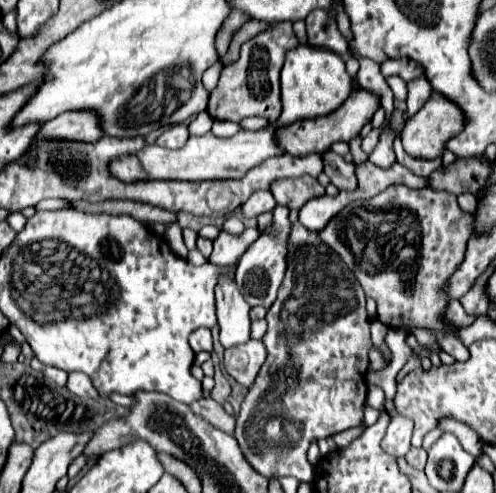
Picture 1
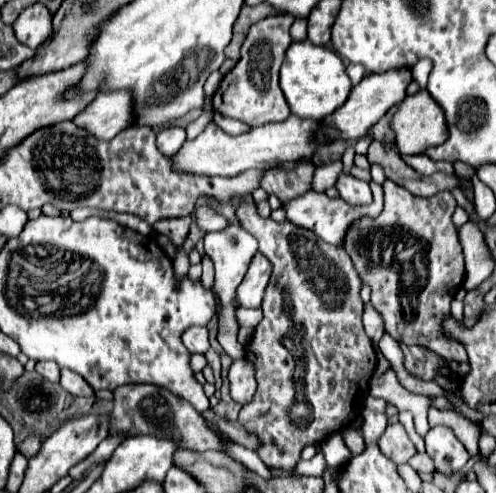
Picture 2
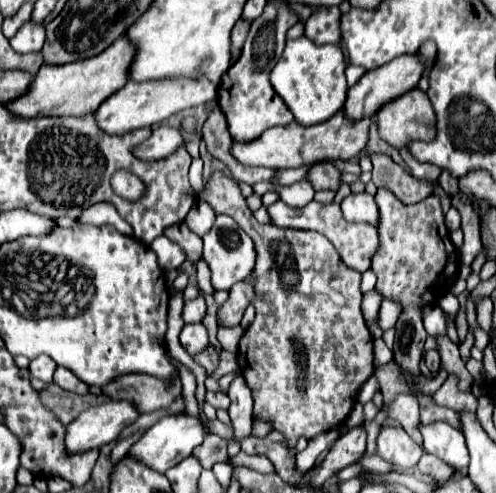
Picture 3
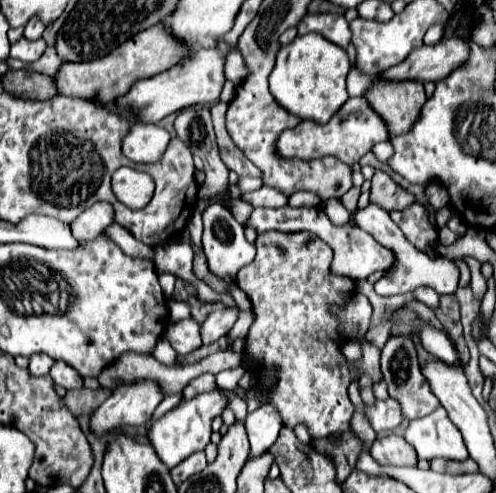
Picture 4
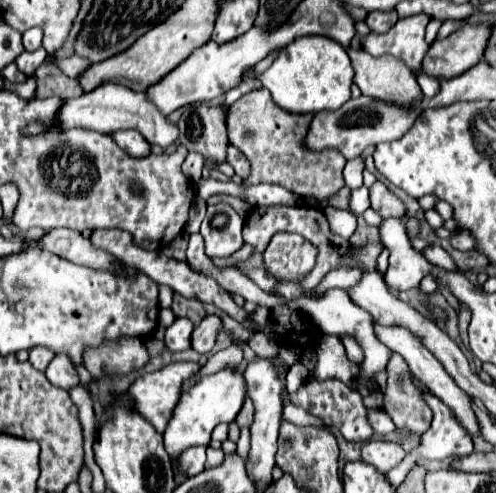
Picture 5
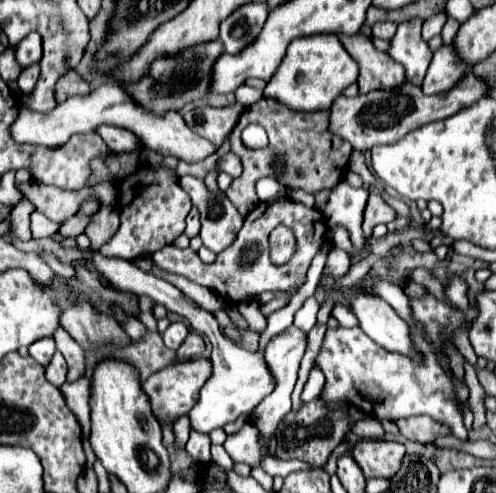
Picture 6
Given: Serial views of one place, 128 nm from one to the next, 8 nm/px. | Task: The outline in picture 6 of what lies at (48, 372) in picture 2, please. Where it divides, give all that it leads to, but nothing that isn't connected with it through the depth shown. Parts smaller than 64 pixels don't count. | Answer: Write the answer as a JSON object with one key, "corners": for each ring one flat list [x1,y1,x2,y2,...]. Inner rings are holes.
{"corners":[[52,336,40,338,40,340,36,340,34,344,30,344,30,356,32,356,38,364,42,364,42,366,48,364,48,360,52,358,54,352,56,352,56,346,54,346,54,338,52,338]]}

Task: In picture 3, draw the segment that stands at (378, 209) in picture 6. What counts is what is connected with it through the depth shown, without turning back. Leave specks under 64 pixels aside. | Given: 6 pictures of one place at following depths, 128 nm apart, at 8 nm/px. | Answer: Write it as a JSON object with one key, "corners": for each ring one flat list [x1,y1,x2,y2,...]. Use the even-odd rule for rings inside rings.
{"corners":[[372,154,372,164,372,182,376,188,388,188,402,204,416,204,430,196,430,182,416,180,404,168,394,164,386,154]]}

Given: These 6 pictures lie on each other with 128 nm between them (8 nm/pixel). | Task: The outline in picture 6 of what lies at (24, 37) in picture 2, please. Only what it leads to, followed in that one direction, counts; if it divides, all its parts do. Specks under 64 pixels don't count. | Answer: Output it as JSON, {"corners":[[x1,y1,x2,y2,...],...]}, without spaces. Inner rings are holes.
{"corners":[[32,64,30,68,22,70,22,74,18,78,18,86,20,86,20,90,22,90,24,96,30,96,34,92,38,76,40,76,40,66,38,64]]}

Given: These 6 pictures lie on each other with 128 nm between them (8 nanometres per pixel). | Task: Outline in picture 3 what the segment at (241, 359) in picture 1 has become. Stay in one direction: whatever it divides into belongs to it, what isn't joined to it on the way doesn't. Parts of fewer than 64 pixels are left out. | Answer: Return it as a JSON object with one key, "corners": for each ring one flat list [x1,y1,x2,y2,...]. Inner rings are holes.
{"corners":[[238,376,230,384,228,396,232,400,230,410,228,410,230,420,232,420,232,432,234,432,232,436,236,442,242,442,242,438,248,436,252,428,252,394,242,376]]}

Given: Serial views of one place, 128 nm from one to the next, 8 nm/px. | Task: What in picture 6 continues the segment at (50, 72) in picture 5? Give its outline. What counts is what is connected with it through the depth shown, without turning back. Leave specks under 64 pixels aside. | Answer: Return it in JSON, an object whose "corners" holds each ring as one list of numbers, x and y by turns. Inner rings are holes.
{"corners":[[74,70,64,74,56,84,56,100,58,102,64,102,70,96,86,96,88,92,90,92,90,84]]}

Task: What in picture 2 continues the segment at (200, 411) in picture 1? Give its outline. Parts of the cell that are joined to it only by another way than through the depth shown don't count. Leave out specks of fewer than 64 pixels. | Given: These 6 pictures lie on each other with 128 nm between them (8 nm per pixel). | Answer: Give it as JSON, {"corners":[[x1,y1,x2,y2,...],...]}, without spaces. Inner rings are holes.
{"corners":[[206,410,202,416,208,418,208,420,214,420,214,422,220,426,220,430,226,432,236,444,242,444,244,448,250,448,250,450,256,450,256,448,260,446,260,440,256,440,250,432,246,432,238,422,228,422,228,420,220,418,220,416,218,416,216,412,212,412,212,410]]}

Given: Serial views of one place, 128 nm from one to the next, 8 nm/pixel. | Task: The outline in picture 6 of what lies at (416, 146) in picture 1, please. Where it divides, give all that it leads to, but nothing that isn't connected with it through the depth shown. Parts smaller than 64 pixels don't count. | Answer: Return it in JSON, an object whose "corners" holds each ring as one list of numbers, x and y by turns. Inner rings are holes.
{"corners":[[360,32,356,34,338,34,346,52,360,66,358,90,360,94,368,94,372,90,388,90,400,86,406,76,404,68,396,64,388,54,378,52,372,40]]}

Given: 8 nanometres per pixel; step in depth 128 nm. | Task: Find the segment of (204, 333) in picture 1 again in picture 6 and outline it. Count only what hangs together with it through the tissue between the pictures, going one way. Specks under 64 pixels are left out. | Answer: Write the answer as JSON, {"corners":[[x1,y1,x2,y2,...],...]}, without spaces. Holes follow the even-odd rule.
{"corners":[[172,322,172,324,166,328,166,332,162,334,164,344,166,344,166,348,170,348,170,350,176,350,176,348,186,340,186,336,188,336,188,326,186,326,184,322]]}

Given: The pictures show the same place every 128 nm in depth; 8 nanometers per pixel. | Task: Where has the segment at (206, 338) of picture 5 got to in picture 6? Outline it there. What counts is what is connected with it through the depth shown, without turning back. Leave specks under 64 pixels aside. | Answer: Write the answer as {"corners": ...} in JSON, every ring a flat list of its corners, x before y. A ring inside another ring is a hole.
{"corners":[[190,332,188,338,184,340,184,344,176,350,176,356,178,356,176,362,186,362,190,358,198,358,202,354,202,350,204,350,202,336,196,334,196,332]]}

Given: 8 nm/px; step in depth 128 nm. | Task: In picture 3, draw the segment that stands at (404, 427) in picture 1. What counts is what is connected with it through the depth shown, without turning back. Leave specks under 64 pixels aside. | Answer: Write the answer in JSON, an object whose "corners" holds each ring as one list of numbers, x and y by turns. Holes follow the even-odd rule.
{"corners":[[384,426,376,440,376,454,398,468,412,468,418,464,424,450,404,432,404,428]]}

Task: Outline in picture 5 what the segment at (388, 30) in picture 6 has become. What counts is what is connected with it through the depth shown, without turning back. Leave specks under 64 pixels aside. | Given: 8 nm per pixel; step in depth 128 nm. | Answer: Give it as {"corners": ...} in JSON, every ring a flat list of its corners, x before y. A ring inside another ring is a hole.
{"corners":[[376,10,376,12,370,12,368,18,366,18,366,24,370,26,370,30,378,32,378,34,388,32,396,22,398,22,396,10,392,10,392,12,380,12,380,10]]}

